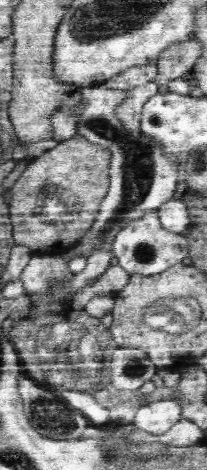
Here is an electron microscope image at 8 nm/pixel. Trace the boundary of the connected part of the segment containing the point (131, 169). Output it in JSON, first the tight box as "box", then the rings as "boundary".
{"box":[62,85,183,261],"boundary":[[[100,85],[86,86],[80,89],[83,95],[82,111],[78,113],[78,127],[76,127],[76,135],[85,137],[86,140],[97,142],[107,152],[110,152],[109,159],[109,190],[102,200],[100,209],[96,212],[95,220],[91,224],[91,228],[71,247],[69,251],[64,251],[62,257],[66,261],[74,259],[81,255],[82,257],[90,257],[96,251],[109,251],[113,247],[114,237],[118,231],[125,227],[127,223],[134,220],[140,220],[146,213],[157,211],[166,204],[169,199],[174,198],[174,193],[178,189],[178,182],[183,178],[181,160],[168,153],[164,146],[146,134],[140,127],[126,127],[114,115],[114,107],[112,103],[116,103],[116,91],[114,89],[106,89]]]}

